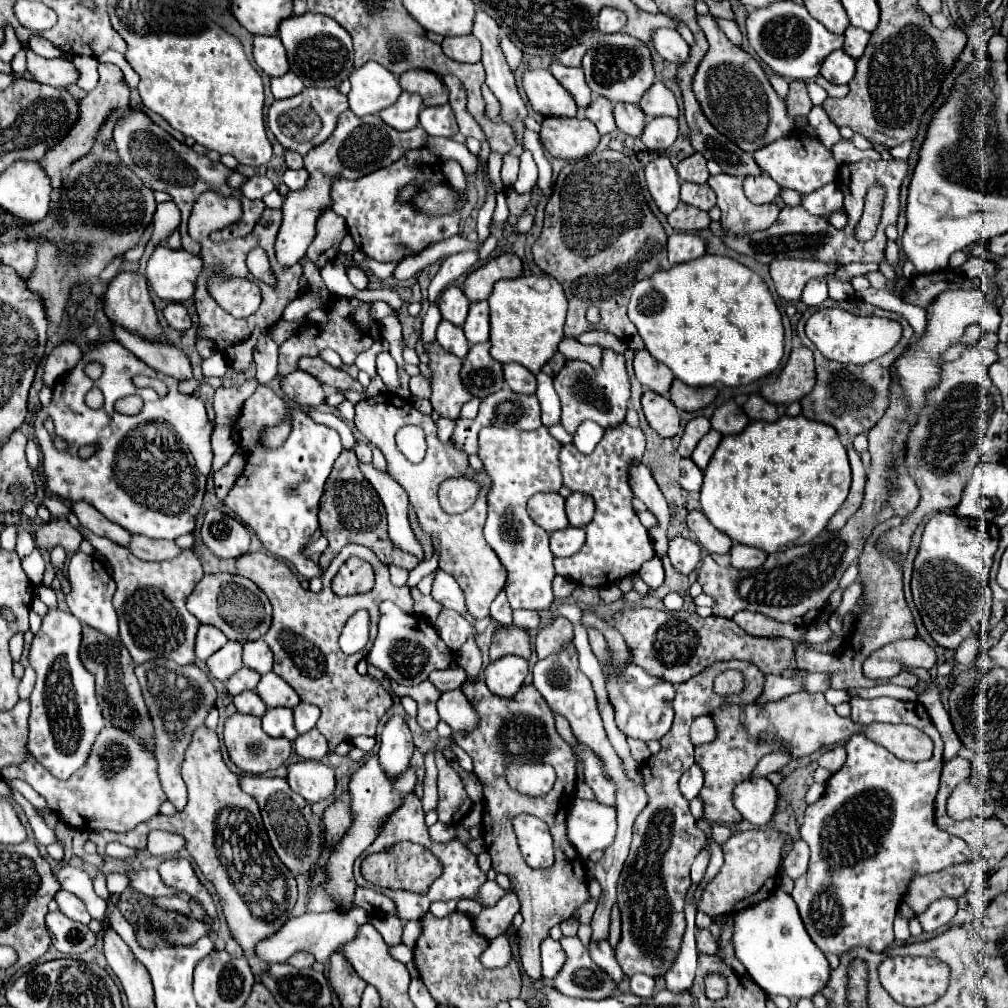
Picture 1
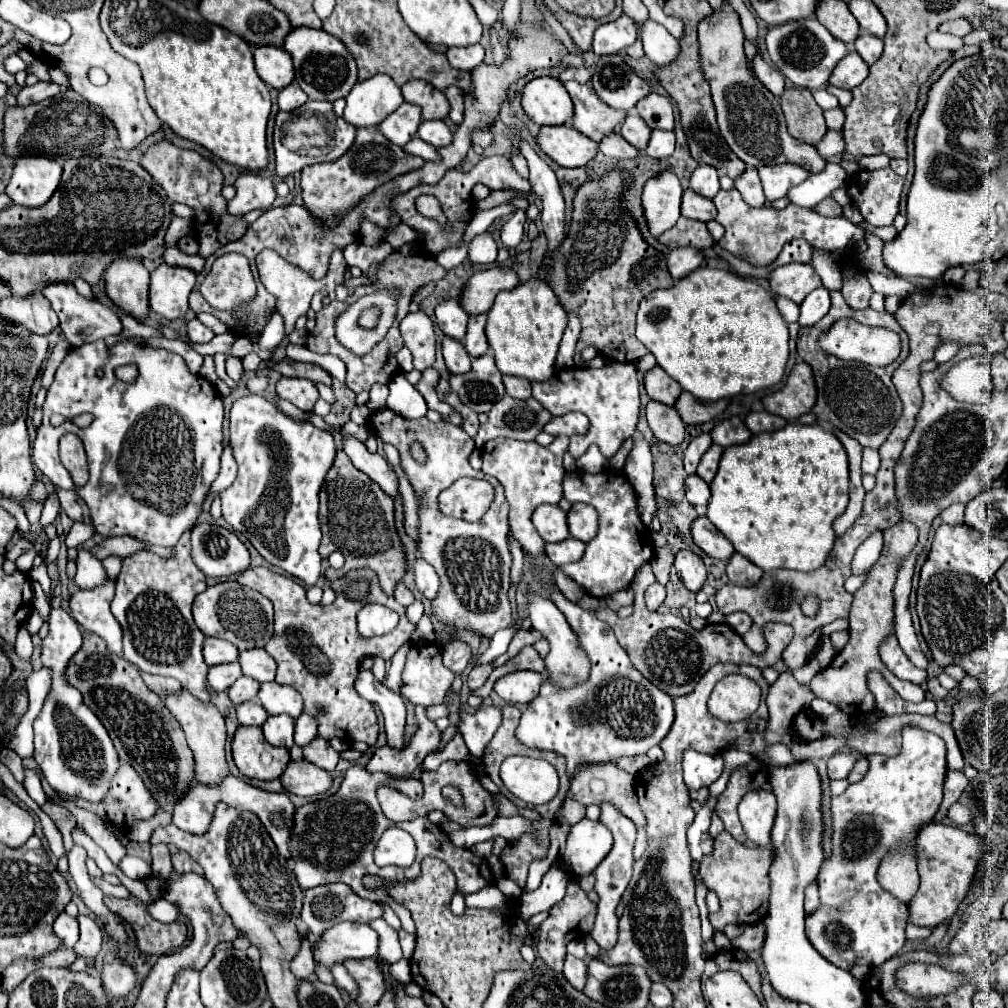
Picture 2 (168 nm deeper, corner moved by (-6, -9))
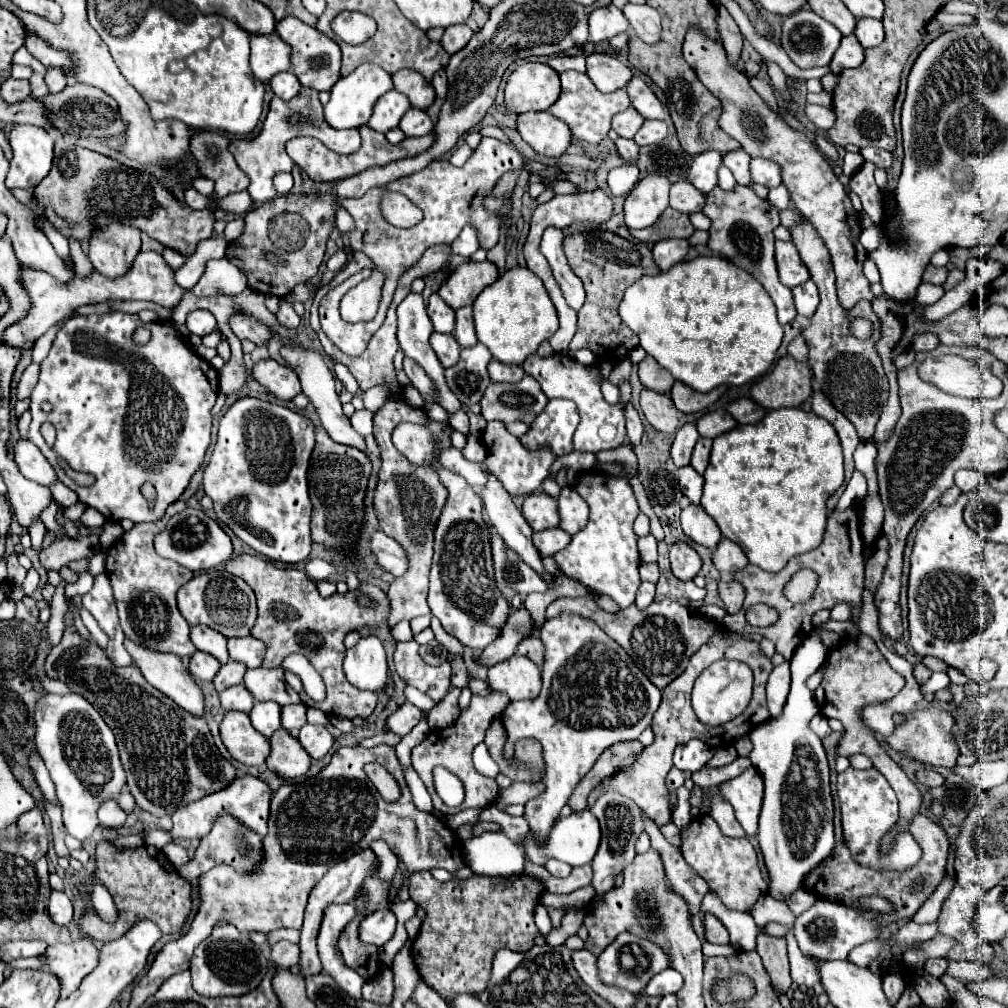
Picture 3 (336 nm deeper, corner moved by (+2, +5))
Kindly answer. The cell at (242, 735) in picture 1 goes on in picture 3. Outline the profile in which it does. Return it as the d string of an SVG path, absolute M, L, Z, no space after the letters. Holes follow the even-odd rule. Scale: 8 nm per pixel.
M228 711L220 723L220 737L230 755L244 765L262 765L270 753L270 743L258 733L250 717L240 711Z

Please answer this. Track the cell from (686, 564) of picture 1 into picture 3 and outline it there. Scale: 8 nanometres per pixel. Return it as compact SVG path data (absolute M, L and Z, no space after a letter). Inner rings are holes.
M674 543L672 545L670 563L672 563L674 577L678 577L680 581L694 579L702 567L700 555L688 543Z

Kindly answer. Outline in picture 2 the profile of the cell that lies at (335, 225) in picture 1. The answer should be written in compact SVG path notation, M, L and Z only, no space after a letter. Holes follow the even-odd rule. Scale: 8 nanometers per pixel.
M336 247L336 249L334 249L334 253L332 253L332 257L330 257L328 273L326 273L326 277L322 277L322 279L318 279L318 281L314 281L314 279L302 279L305 275L301 275L299 268L284 261L282 257L278 257L274 251L262 251L262 253L256 257L256 267L258 267L258 273L260 273L260 281L262 281L262 285L266 287L266 291L276 297L276 313L282 315L282 319L284 319L284 331L286 331L286 335L284 335L284 339L280 341L278 349L276 349L276 351L272 353L272 357L270 357L270 363L272 363L272 365L286 359L286 345L290 343L290 341L288 341L288 335L294 331L296 319L298 319L300 315L304 315L304 313L310 309L312 297L314 297L316 293L330 295L330 293L336 289L336 285L344 281L346 261L344 261L342 251L344 251L342 247Z

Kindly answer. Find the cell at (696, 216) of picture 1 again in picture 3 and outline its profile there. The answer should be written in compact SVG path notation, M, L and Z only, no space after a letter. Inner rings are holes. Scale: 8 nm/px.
M668 207L658 221L652 227L640 229L640 231L632 231L632 237L636 237L642 243L656 243L662 239L688 239L694 233L694 227L690 225L688 215L674 211L672 207Z

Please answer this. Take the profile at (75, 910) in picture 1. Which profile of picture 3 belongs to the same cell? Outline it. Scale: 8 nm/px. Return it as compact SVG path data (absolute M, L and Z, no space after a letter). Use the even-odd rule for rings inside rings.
M74 939L70 945L54 945L42 953L44 965L38 967L40 971L54 973L60 981L60 999L66 999L80 981L94 971L98 965L98 949L92 939Z

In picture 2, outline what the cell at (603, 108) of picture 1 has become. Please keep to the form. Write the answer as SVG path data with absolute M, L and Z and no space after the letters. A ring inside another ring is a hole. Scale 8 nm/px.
M614 131L610 135L606 135L606 139L602 139L598 149L610 159L630 159L630 157L638 155L638 151L630 143L626 143L626 139L622 135L618 135Z

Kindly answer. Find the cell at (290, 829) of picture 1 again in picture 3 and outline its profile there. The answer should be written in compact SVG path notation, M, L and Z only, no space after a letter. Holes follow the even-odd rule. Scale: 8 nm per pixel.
M240 775L232 785L228 785L226 789L214 793L214 795L206 795L186 807L180 807L174 815L174 827L172 827L172 835L174 837L184 837L184 839L200 839L206 837L206 833L210 833L214 821L226 813L230 817L234 817L236 821L242 821L242 825L246 825L248 829L254 829L254 833L258 833L260 837L266 837L266 821L268 821L268 813L270 813L270 797L272 791L270 787L260 781L258 777L252 775Z

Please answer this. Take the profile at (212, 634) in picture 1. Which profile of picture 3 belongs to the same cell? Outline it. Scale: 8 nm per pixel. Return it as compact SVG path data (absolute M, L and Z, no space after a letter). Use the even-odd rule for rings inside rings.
M192 627L190 637L192 637L192 643L196 645L198 651L210 653L220 663L226 663L230 659L228 651L226 651L226 637L222 633L214 631L210 627Z

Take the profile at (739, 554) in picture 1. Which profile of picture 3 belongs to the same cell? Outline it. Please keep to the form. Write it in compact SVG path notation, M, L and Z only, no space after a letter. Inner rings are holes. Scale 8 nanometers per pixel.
M722 539L718 543L712 561L720 573L736 573L748 565L744 551L738 545L734 545L730 539Z

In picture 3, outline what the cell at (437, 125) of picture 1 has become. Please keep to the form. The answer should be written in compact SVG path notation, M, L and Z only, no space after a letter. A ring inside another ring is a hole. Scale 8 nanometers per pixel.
M410 109L410 111L402 117L402 121L400 121L398 127L404 131L406 137L428 135L428 133L434 129L434 125L432 125L430 117L426 115L426 111L420 111L420 109Z

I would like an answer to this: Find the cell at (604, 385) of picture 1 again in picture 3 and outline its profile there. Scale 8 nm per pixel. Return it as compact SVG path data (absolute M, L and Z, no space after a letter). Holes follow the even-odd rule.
M534 353L522 363L522 367L528 375L532 375L540 383L540 387L548 399L572 399L578 405L580 423L578 423L578 429L574 433L574 449L576 451L598 453L602 449L616 449L616 447L626 443L624 409L622 407L630 401L630 385L628 383L624 383L620 387L620 391L622 391L620 405L608 405L602 397L602 391L600 391L598 379L596 379L596 375L600 373L598 367L586 369L580 363L576 363L572 357L562 355L562 353L552 353L548 357L540 357L538 353Z

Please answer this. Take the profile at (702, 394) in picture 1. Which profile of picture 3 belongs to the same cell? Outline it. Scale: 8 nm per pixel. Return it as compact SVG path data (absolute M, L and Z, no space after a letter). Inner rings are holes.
M676 381L674 387L672 387L672 391L670 391L670 397L672 397L672 401L674 401L674 405L676 405L678 411L682 411L682 413L696 413L696 411L704 411L706 407L710 407L712 403L716 403L718 397L724 391L726 391L726 387L720 385L720 387L716 387L710 393L698 393L698 391L690 389L688 385Z

